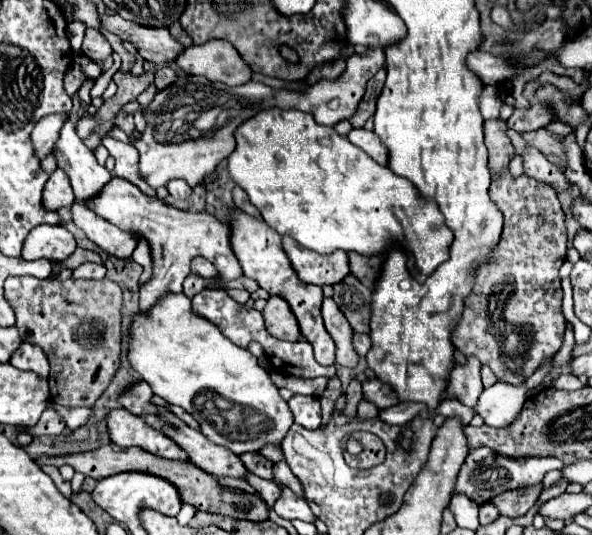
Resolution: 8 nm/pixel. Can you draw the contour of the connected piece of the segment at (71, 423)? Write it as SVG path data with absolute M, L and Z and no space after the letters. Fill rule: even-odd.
M47 401L47 407L53 405L53 409L57 409L57 413L61 413L61 419L65 421L65 427L67 429L77 429L79 425L83 425L87 421L87 417L91 415L91 409L87 407L75 407L75 409L69 409L69 407L61 407L53 401Z

